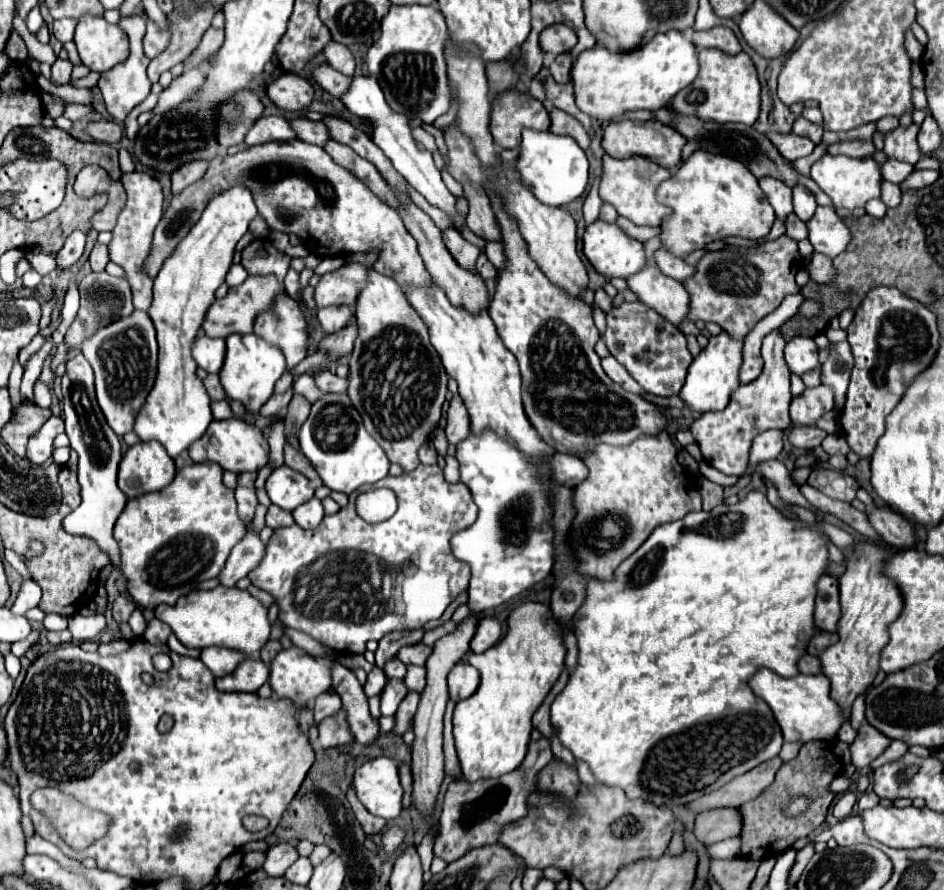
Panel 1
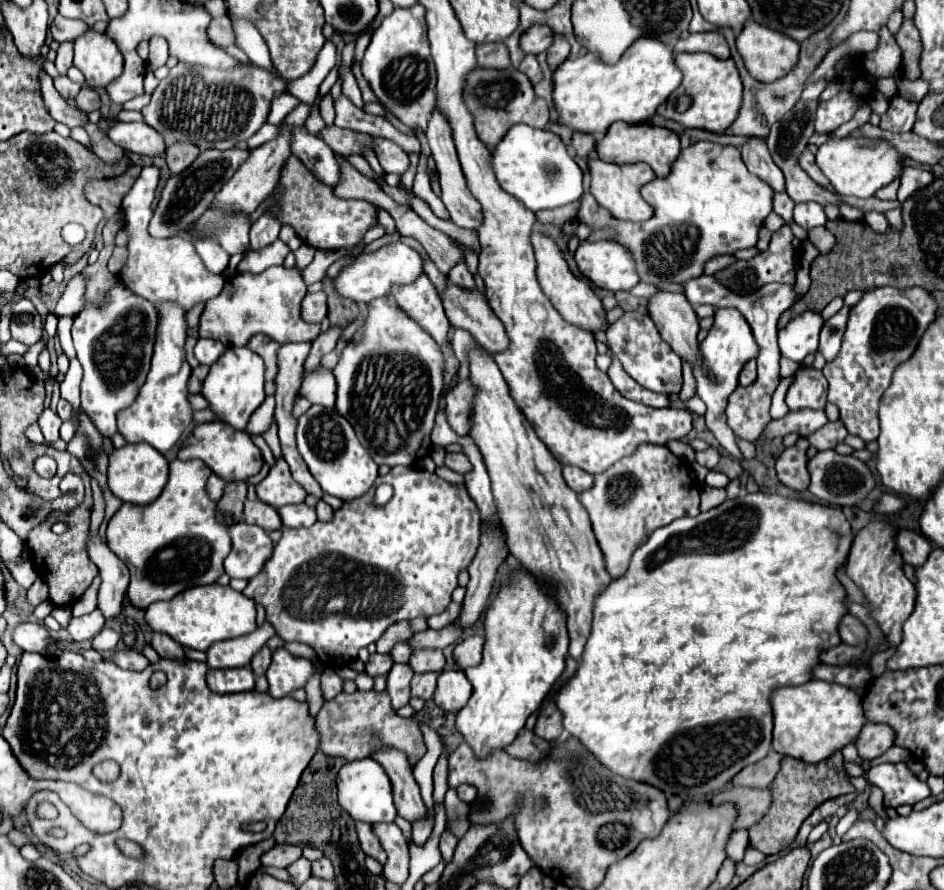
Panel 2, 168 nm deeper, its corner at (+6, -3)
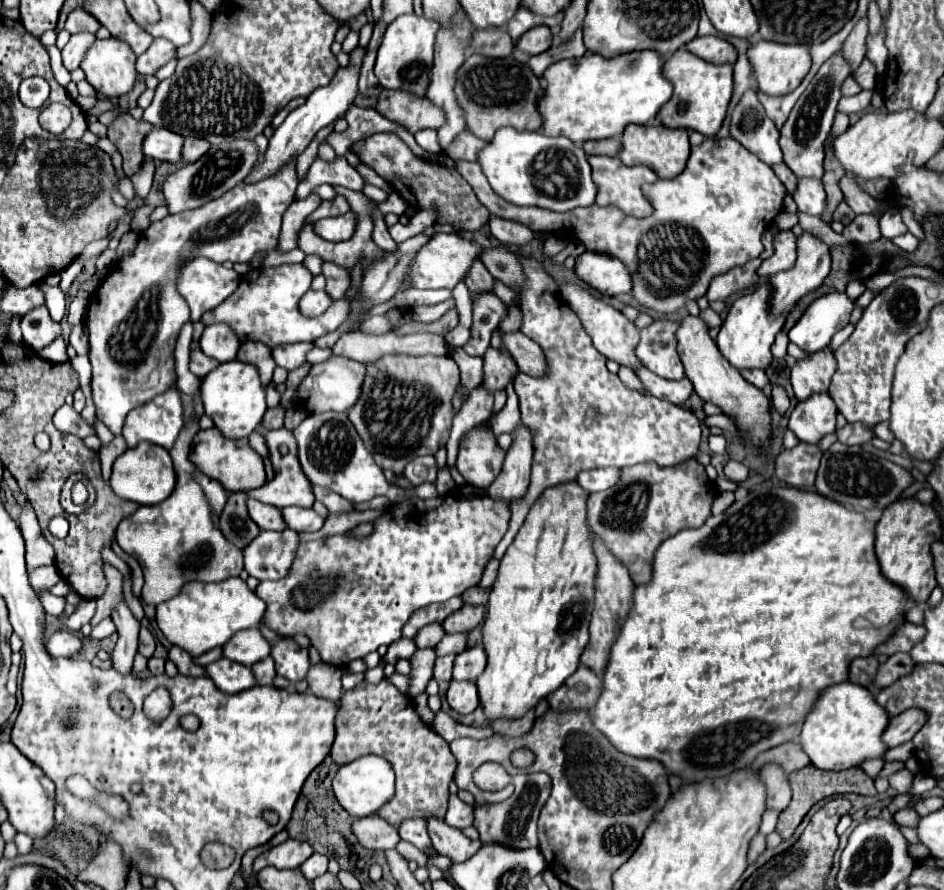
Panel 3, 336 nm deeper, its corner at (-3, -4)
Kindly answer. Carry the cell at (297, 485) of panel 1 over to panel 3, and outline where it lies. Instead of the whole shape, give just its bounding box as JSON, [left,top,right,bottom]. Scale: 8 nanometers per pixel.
[249,428,315,508]

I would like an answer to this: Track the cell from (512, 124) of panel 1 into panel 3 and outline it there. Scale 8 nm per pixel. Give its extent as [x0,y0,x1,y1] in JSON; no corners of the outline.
[455,54,543,142]

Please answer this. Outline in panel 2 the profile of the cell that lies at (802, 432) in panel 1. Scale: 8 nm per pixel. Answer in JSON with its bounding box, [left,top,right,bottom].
[808,421,848,451]

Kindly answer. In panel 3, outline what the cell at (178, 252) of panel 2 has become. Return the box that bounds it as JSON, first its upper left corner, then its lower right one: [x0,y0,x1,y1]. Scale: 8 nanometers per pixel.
[177,258,241,322]

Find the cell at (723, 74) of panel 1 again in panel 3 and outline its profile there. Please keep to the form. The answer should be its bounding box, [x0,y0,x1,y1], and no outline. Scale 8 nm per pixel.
[659,48,733,136]

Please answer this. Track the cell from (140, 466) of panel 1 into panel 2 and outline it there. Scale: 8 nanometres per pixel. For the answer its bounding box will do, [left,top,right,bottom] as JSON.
[108,443,168,505]

